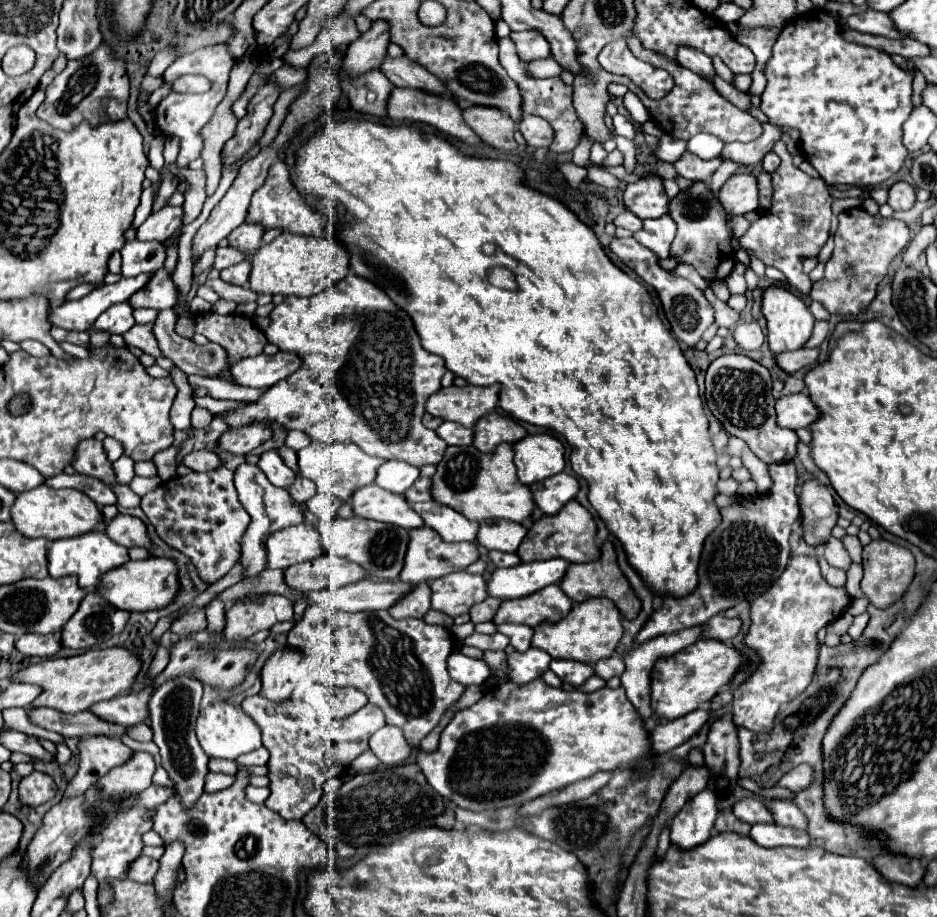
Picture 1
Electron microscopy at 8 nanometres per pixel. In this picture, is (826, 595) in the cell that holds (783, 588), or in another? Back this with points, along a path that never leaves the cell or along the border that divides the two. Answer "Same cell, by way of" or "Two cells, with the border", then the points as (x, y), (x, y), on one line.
Same cell, by way of (805, 593)

